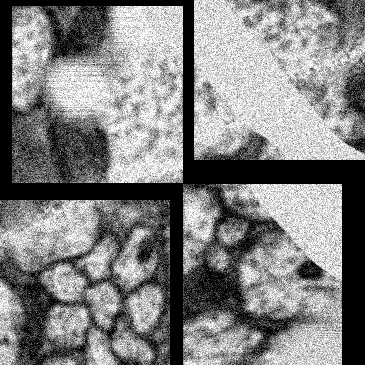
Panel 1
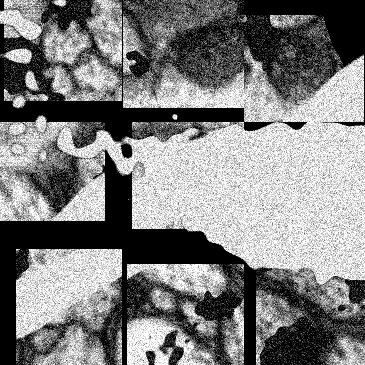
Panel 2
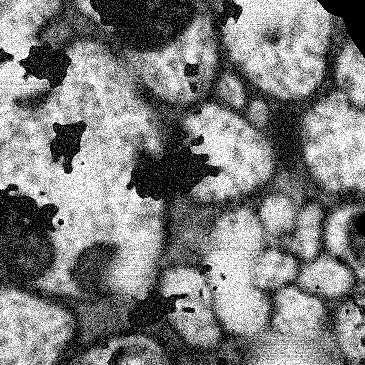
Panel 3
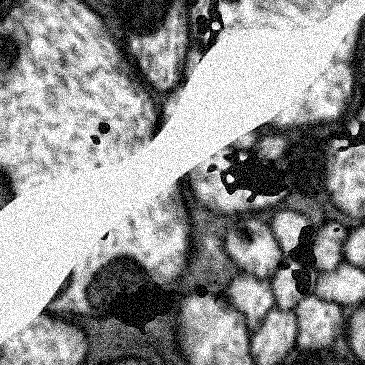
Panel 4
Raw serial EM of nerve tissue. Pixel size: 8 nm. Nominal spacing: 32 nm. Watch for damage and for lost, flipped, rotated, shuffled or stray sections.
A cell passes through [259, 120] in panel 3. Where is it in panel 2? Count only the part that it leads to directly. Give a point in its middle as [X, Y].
[161, 298]

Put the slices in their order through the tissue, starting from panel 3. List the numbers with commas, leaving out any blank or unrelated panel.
3, 2, 4, 1

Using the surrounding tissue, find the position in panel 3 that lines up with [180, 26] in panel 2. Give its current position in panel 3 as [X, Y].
[126, 299]

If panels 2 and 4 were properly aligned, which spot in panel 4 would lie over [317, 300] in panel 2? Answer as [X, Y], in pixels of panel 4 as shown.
[115, 52]

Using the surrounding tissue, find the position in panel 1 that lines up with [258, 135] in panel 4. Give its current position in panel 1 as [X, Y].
[230, 248]

